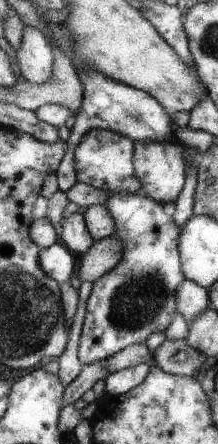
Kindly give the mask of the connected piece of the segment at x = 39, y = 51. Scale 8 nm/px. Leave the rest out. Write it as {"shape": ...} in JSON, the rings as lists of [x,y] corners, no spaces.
{"shape":[[[24,24],[22,46],[16,54],[22,76],[32,84],[44,84],[55,72],[55,50],[40,29]]]}

